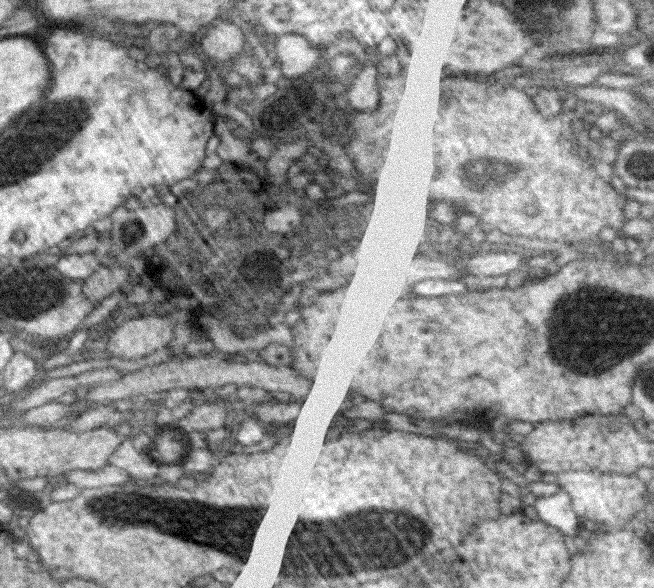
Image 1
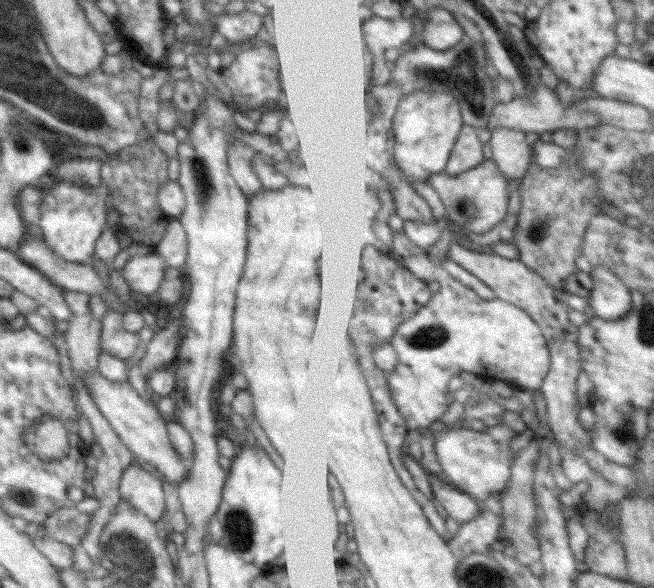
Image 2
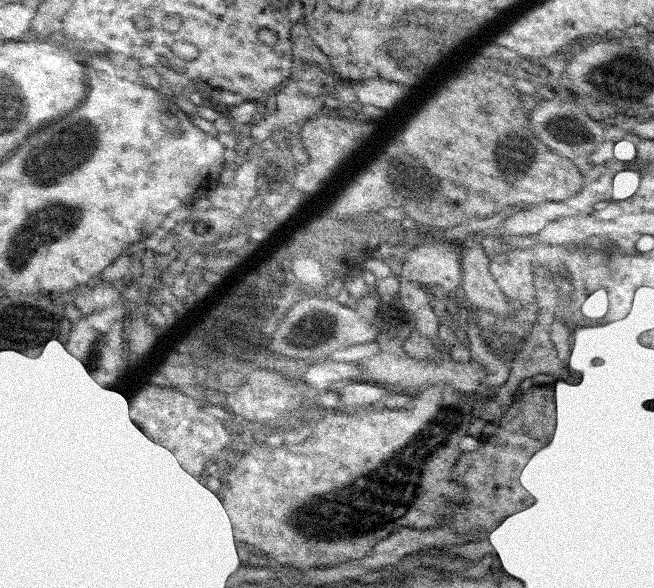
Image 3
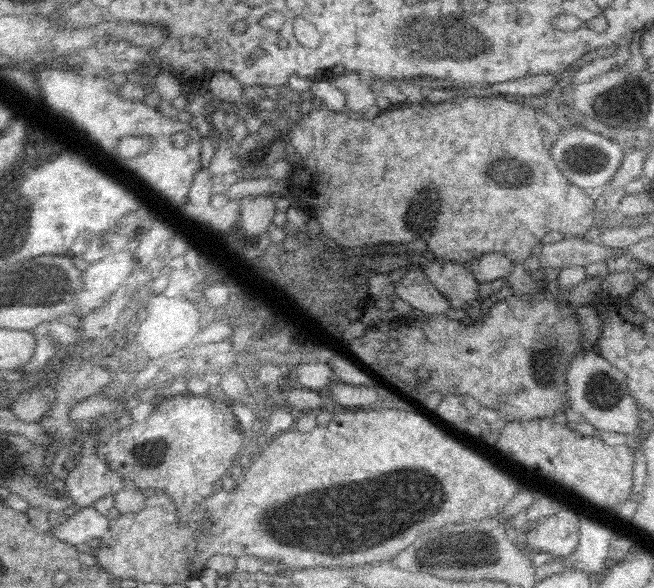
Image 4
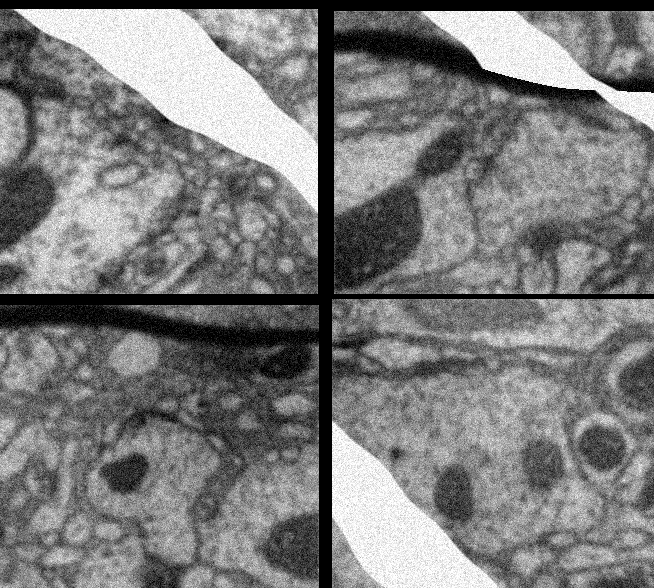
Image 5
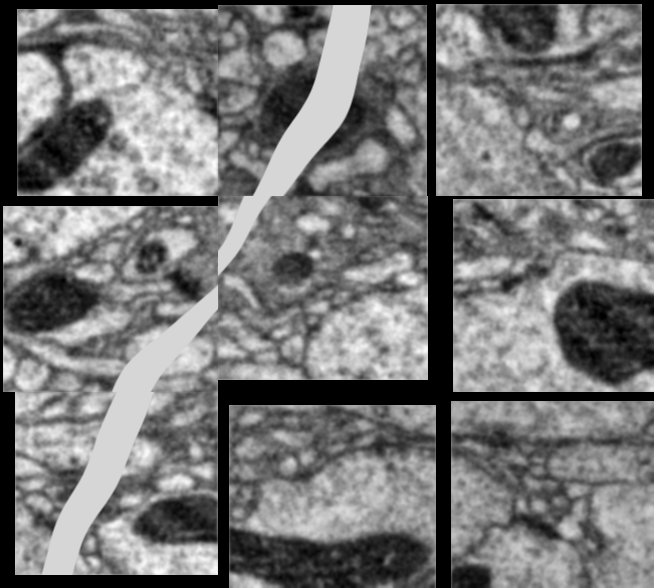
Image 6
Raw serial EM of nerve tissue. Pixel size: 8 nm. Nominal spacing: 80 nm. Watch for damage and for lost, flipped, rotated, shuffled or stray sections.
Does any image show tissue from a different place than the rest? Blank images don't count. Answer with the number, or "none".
2

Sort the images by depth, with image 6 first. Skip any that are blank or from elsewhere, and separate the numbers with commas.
6, 1, 4, 5, 3

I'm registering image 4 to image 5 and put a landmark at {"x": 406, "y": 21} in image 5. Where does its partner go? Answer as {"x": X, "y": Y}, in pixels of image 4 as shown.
{"x": 406, "y": 267}

